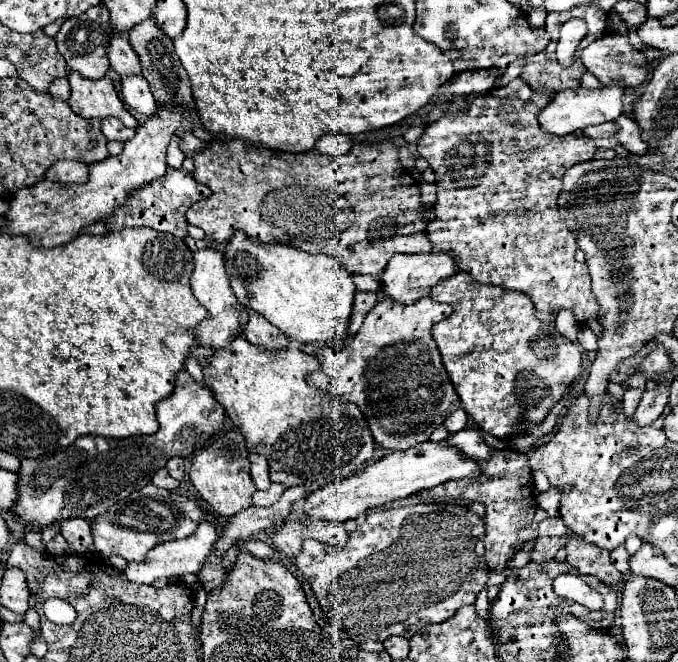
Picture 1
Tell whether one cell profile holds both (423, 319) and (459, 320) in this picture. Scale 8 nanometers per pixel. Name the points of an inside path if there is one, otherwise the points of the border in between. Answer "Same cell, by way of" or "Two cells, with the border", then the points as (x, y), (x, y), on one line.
Two cells, with the border (429, 297), (436, 302), (450, 304), (453, 308), (449, 318), (433, 325), (431, 329), (432, 338), (436, 341), (448, 375)

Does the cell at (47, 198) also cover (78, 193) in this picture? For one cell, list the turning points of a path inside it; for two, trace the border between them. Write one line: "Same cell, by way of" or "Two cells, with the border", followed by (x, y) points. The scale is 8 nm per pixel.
Same cell, by way of (62, 192)

